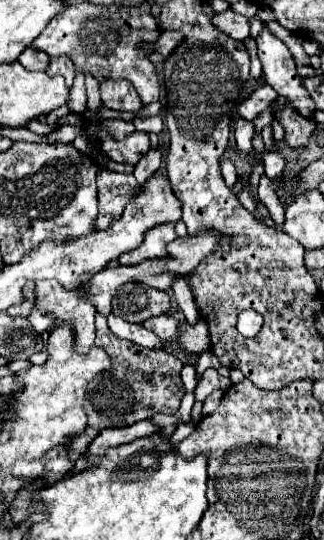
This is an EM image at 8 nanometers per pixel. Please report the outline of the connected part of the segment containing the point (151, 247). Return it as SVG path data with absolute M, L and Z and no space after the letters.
M174 224L168 226L154 226L154 230L148 230L144 234L144 240L138 248L134 248L130 254L120 254L118 260L124 266L134 266L150 258L162 258L166 256L166 244L176 238Z

